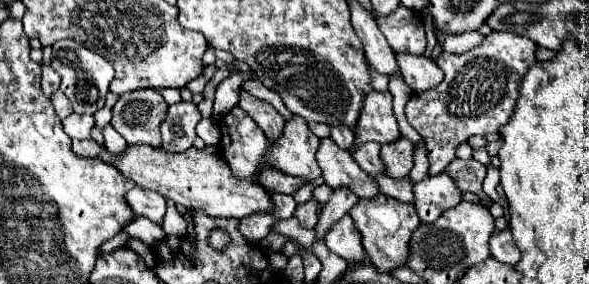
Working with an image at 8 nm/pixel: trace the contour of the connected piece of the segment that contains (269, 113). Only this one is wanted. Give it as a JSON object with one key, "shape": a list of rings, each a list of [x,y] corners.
{"shape":[[[240,91],[240,107],[258,123],[258,127],[264,131],[270,143],[274,143],[282,135],[286,121],[280,117],[280,113],[270,103],[260,101],[248,95],[246,91]]]}

